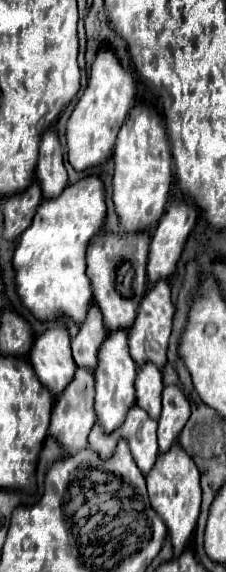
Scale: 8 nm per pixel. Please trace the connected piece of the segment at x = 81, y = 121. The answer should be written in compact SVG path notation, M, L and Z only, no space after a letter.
M103 50L97 54L89 86L85 88L79 104L75 106L69 122L67 122L67 158L75 172L83 172L87 168L103 164L115 148L115 138L119 128L123 126L127 114L131 112L135 102L135 80L133 76L121 68L117 56L111 50Z

